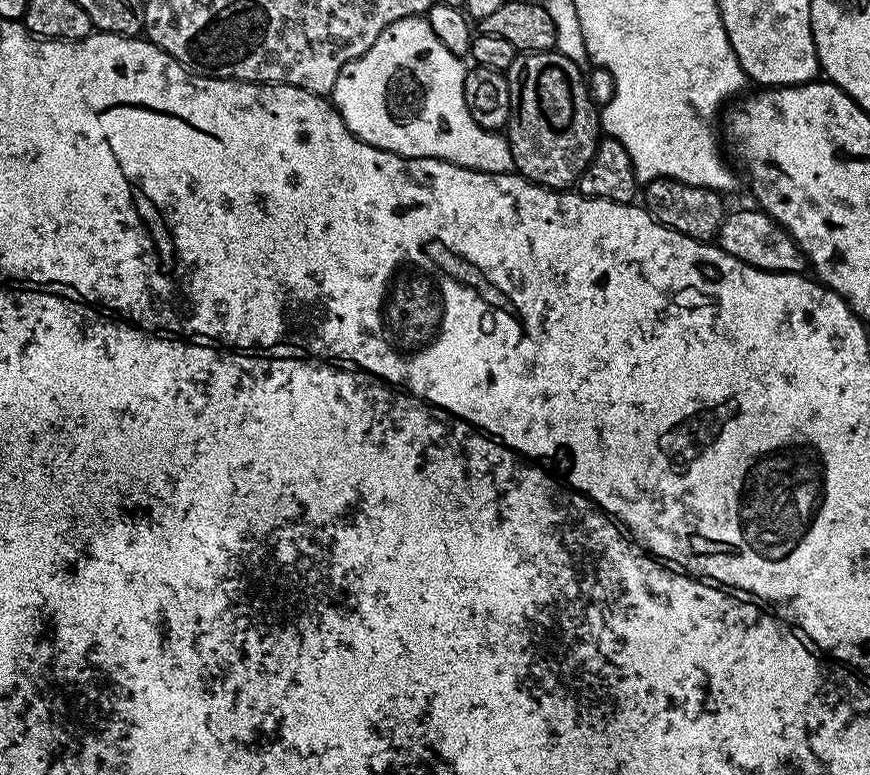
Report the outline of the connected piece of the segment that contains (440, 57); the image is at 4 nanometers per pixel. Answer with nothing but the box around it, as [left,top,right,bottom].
[330,16,514,173]

